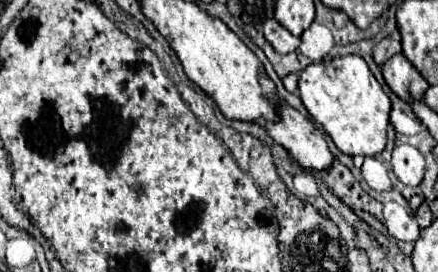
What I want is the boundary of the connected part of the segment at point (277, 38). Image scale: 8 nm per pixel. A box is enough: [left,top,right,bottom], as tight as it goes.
[263,19,299,53]

